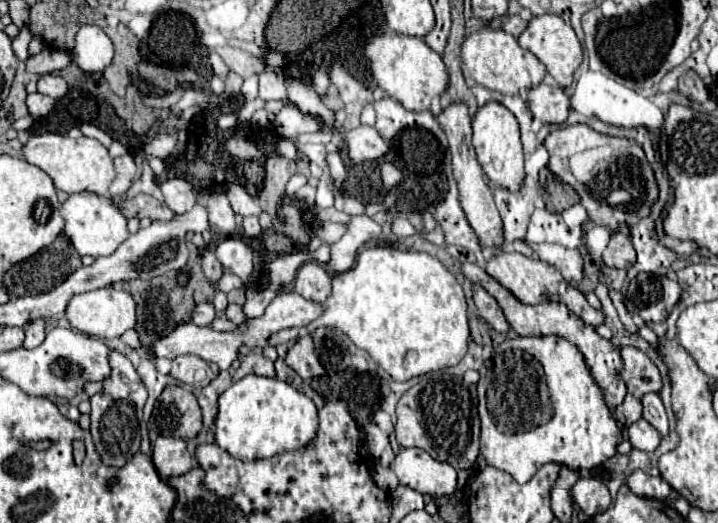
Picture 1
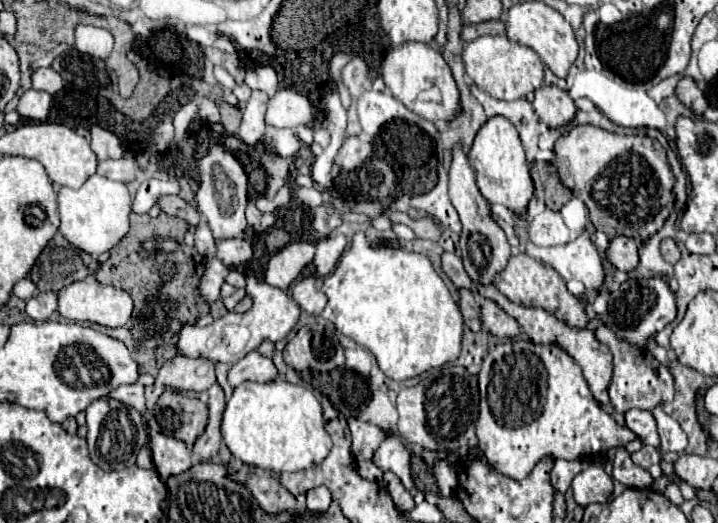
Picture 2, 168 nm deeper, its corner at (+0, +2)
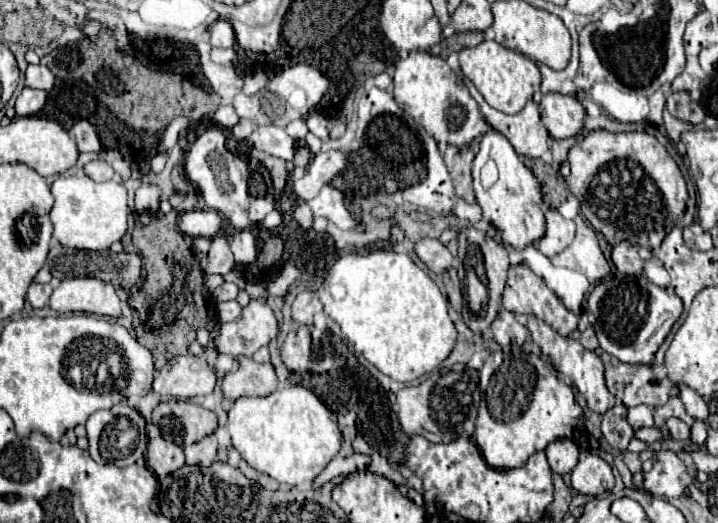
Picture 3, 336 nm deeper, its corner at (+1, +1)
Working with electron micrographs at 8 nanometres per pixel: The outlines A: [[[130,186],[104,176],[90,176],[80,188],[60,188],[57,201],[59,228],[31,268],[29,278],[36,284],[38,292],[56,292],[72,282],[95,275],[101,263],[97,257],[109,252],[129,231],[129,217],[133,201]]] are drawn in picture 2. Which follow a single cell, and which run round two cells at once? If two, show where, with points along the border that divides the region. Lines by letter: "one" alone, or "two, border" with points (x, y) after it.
A: two, border (58, 231), (74, 246), (96, 258)

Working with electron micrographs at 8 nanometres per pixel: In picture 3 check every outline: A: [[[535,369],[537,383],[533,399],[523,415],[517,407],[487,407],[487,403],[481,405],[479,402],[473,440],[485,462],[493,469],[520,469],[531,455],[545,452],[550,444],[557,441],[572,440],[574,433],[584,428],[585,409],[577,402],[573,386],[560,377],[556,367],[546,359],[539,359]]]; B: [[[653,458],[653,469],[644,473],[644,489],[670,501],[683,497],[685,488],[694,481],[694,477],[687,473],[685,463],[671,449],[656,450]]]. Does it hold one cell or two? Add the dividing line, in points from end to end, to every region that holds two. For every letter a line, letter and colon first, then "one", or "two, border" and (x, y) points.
A: one
B: one

